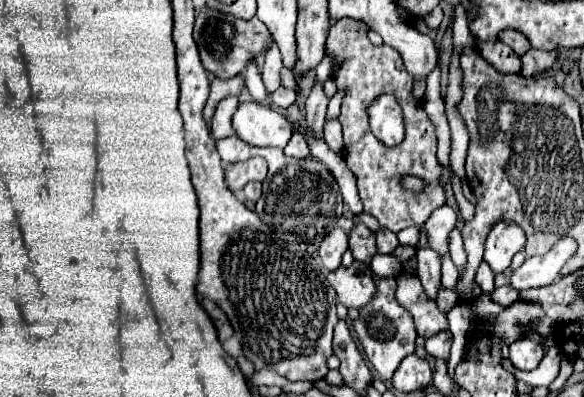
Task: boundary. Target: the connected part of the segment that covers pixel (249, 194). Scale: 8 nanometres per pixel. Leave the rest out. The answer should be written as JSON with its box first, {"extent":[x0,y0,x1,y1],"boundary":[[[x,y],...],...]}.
{"extent":[242,182,262,202],"boundary":[[[248,182],[244,186],[244,192],[242,194],[244,194],[244,198],[248,202],[256,202],[260,198],[260,194],[262,194],[262,184],[260,182]]]}

